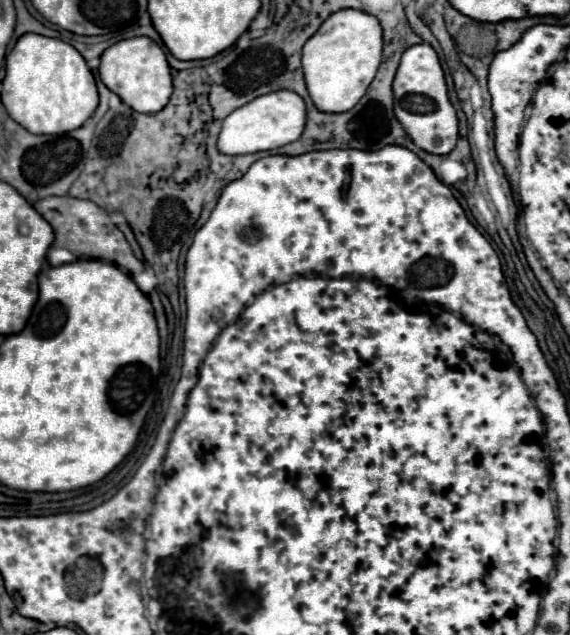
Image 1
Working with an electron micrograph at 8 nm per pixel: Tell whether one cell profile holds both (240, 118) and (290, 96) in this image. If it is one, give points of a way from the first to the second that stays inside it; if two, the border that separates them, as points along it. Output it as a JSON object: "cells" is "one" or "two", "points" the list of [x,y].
{"cells":"one","points":[[277,106]]}

